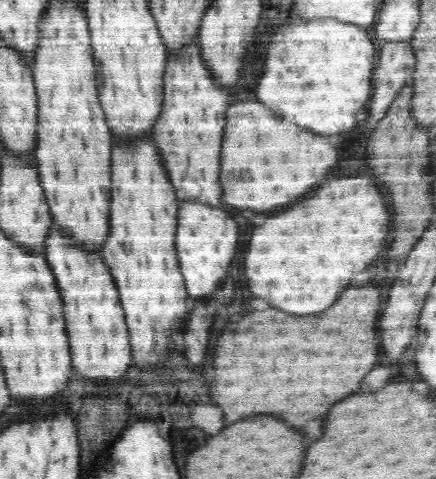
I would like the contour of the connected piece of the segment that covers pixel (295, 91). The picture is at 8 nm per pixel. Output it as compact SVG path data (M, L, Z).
M294 20L282 26L270 38L266 46L266 60L262 68L262 76L258 80L254 96L264 102L274 114L286 118L292 124L310 128L318 134L340 134L356 124L356 112L362 110L372 92L372 70L374 70L376 48L368 37L368 30L352 24L344 24L338 20L316 20L304 22Z

